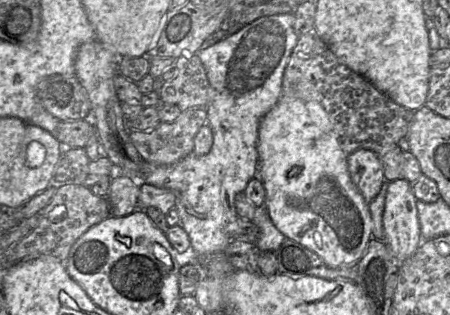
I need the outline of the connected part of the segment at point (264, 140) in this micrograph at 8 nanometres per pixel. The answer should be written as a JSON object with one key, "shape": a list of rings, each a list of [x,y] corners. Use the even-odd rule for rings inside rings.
{"shape":[[[281,97],[261,120],[257,150],[257,177],[266,191],[264,205],[278,230],[318,254],[331,267],[358,263],[373,238],[373,220],[369,203],[351,179],[348,155],[340,147],[333,123],[324,108],[315,101]]]}

